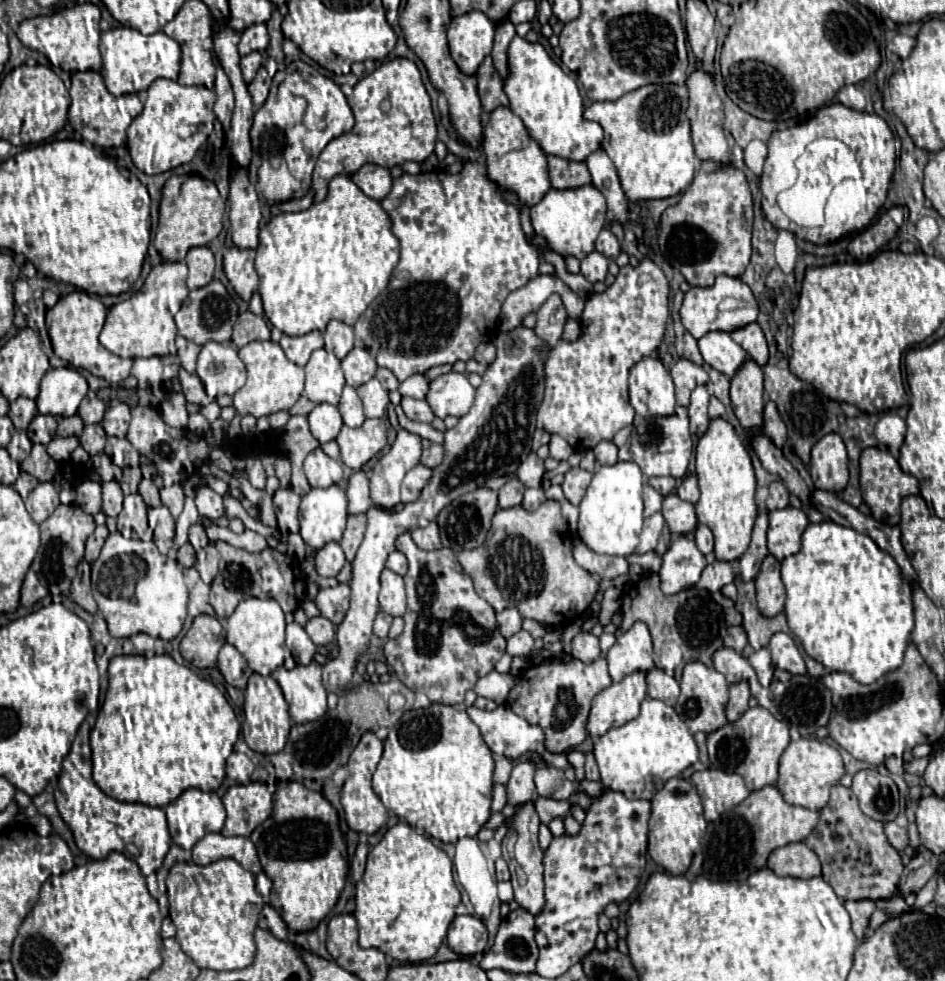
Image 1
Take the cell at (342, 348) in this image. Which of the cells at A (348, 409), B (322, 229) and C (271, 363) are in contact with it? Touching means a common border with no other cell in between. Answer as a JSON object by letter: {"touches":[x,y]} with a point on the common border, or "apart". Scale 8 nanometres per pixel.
{"A":"apart","B":{"touches":[339,321]},"C":"apart"}

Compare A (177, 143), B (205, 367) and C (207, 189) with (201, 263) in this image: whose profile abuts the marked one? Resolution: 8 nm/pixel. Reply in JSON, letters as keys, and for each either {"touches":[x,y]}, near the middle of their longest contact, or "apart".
{"A":"apart","B":"apart","C":{"touches":[193,247]}}

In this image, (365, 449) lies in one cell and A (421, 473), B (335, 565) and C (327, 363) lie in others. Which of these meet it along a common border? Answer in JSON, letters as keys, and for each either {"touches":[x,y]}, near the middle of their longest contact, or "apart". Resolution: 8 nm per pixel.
{"A":"apart","B":"apart","C":"apart"}

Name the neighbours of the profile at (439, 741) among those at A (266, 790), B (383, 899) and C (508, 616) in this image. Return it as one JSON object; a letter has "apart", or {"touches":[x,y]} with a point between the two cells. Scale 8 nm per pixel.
{"A":"apart","B":{"touches":[415,828]},"C":"apart"}

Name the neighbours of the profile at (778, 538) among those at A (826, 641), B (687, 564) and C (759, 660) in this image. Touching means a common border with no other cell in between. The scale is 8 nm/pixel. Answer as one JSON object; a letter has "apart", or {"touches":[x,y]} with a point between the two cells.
{"A":{"touches":[800,544]},"B":"apart","C":"apart"}

